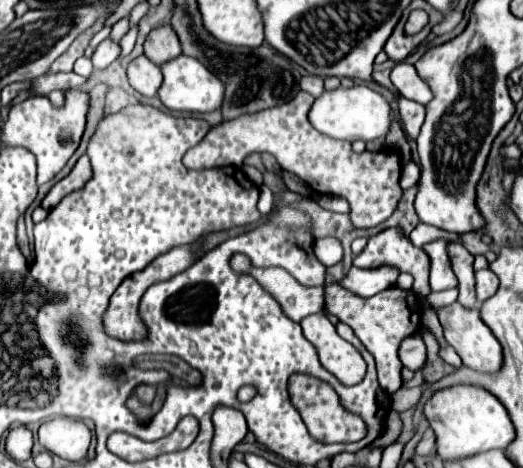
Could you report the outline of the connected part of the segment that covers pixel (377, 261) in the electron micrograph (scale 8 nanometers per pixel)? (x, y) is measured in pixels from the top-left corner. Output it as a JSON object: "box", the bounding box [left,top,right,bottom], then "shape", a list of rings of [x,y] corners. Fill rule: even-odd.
{"box":[352,228,428,296],"shape":[[[388,228],[372,236],[366,248],[352,260],[356,268],[380,268],[394,266],[400,272],[408,272],[414,278],[412,290],[418,296],[428,296],[428,256],[422,248],[414,248],[412,242],[400,232],[400,228]]]}

